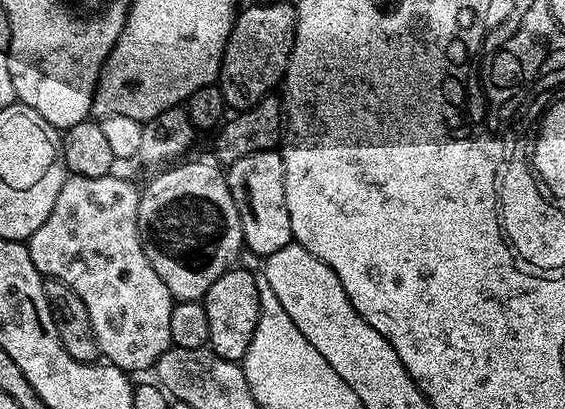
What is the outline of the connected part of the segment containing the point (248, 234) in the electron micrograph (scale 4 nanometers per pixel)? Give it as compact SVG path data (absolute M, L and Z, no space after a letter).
M280 150L247 153L239 161L228 164L225 180L235 197L241 218L241 242L252 253L264 257L294 242L291 217L287 213L287 197L283 185L283 161Z

